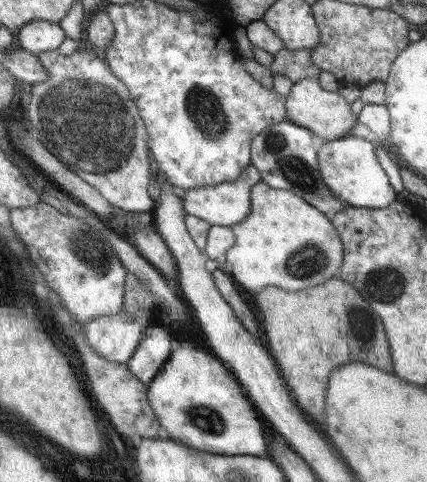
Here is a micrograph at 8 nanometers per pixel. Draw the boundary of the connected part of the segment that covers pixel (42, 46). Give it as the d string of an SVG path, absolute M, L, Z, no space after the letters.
M34 20L21 27L17 38L18 47L28 53L38 55L43 52L58 50L66 35L59 23L46 20Z

